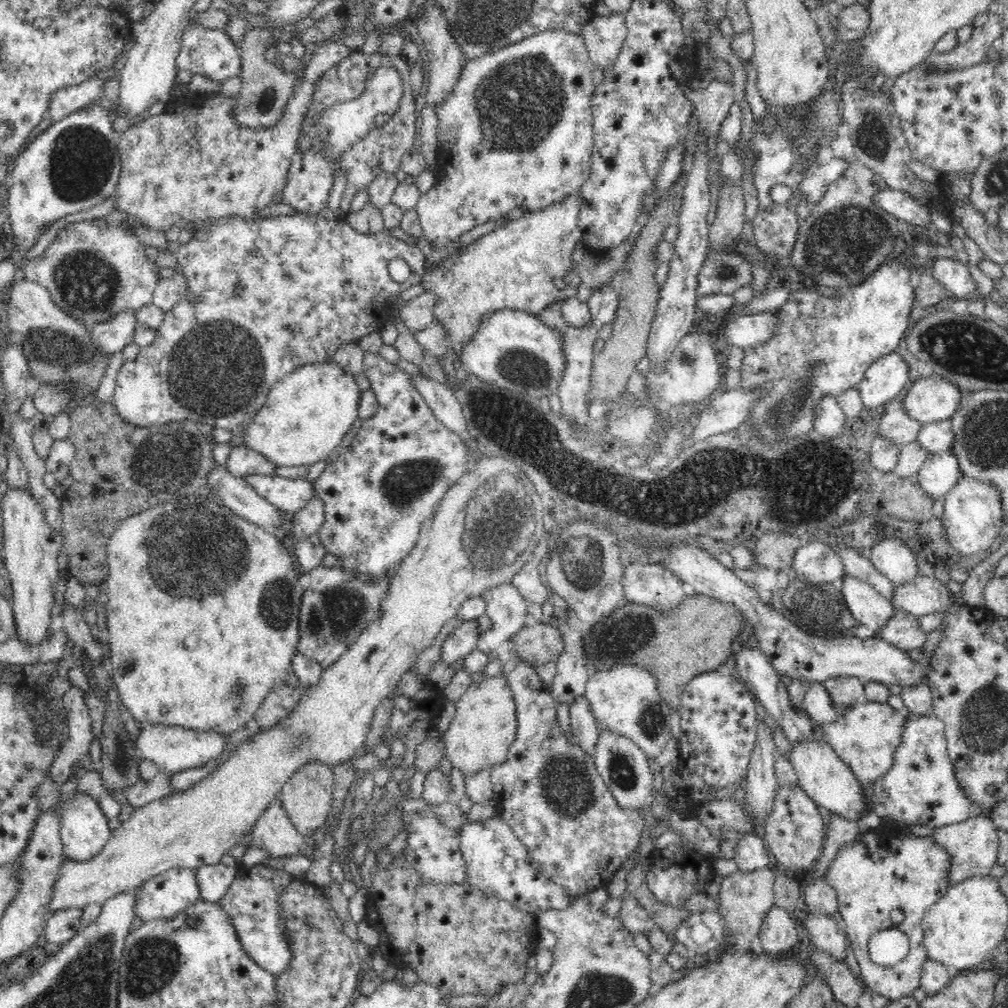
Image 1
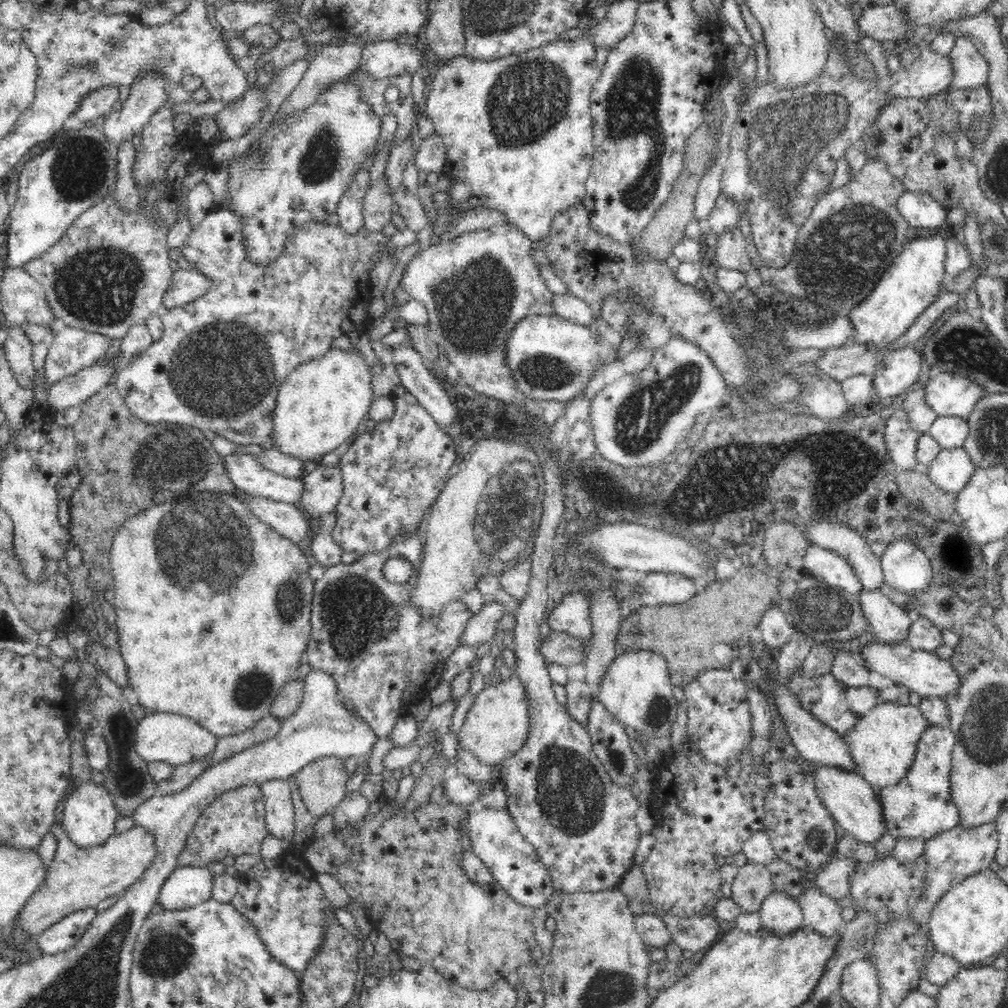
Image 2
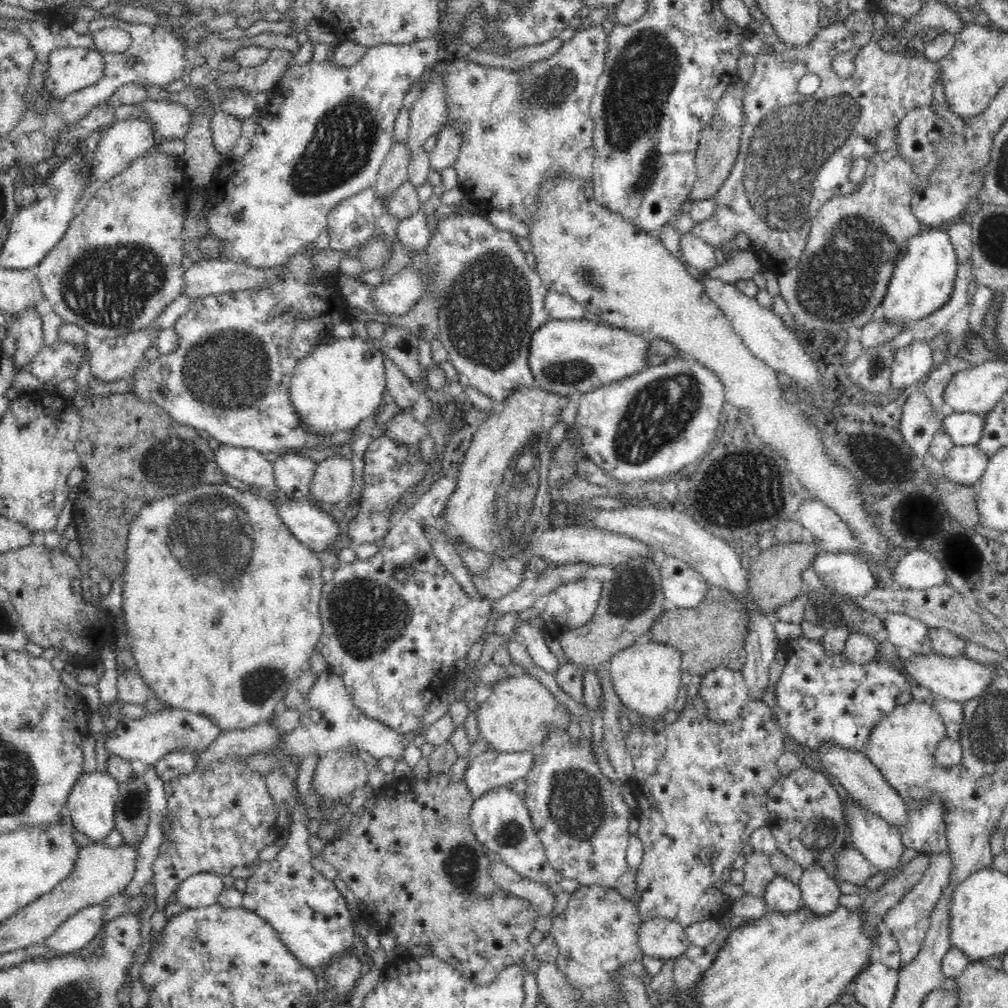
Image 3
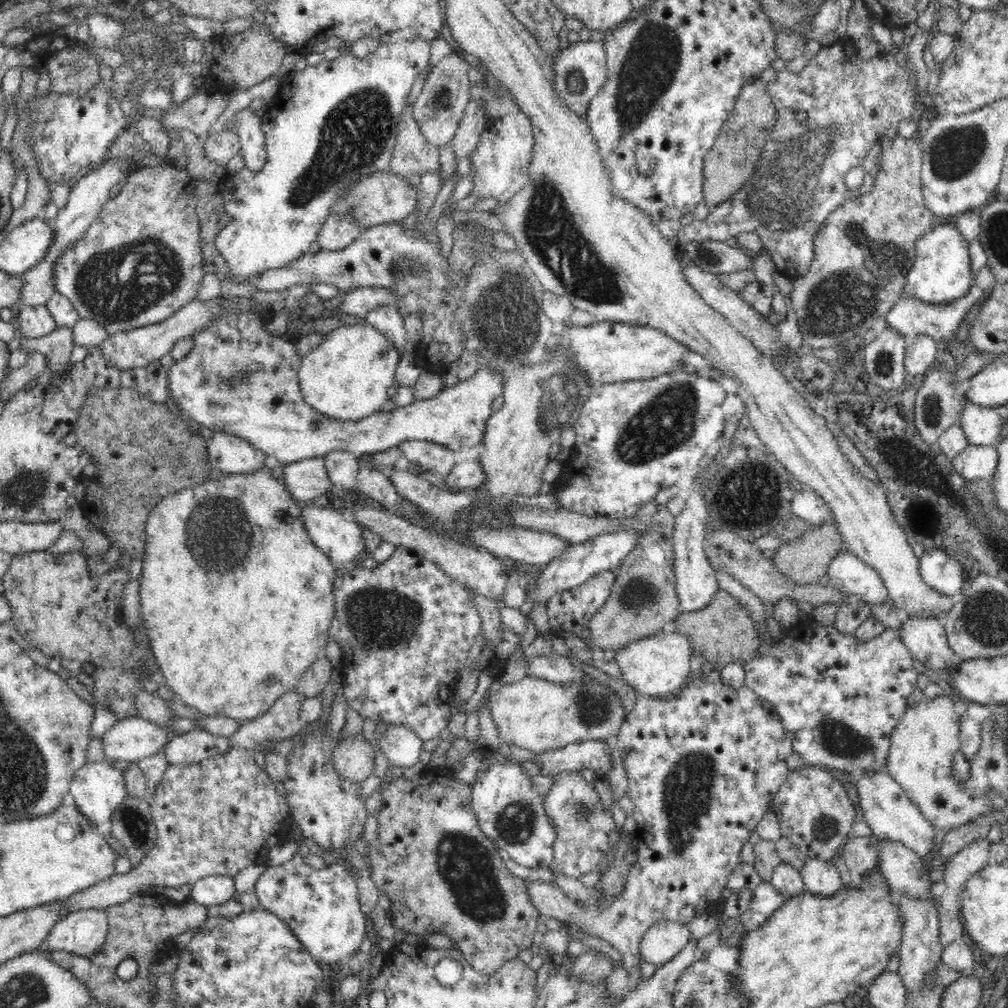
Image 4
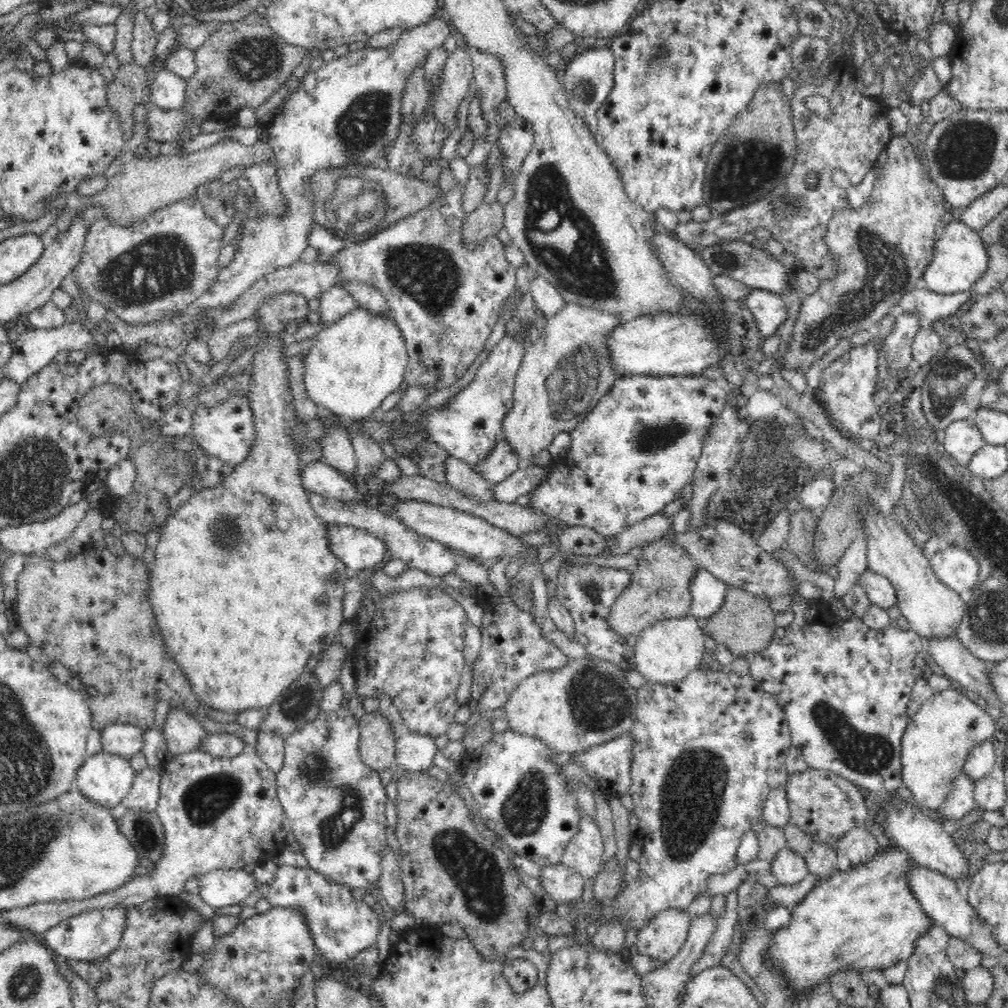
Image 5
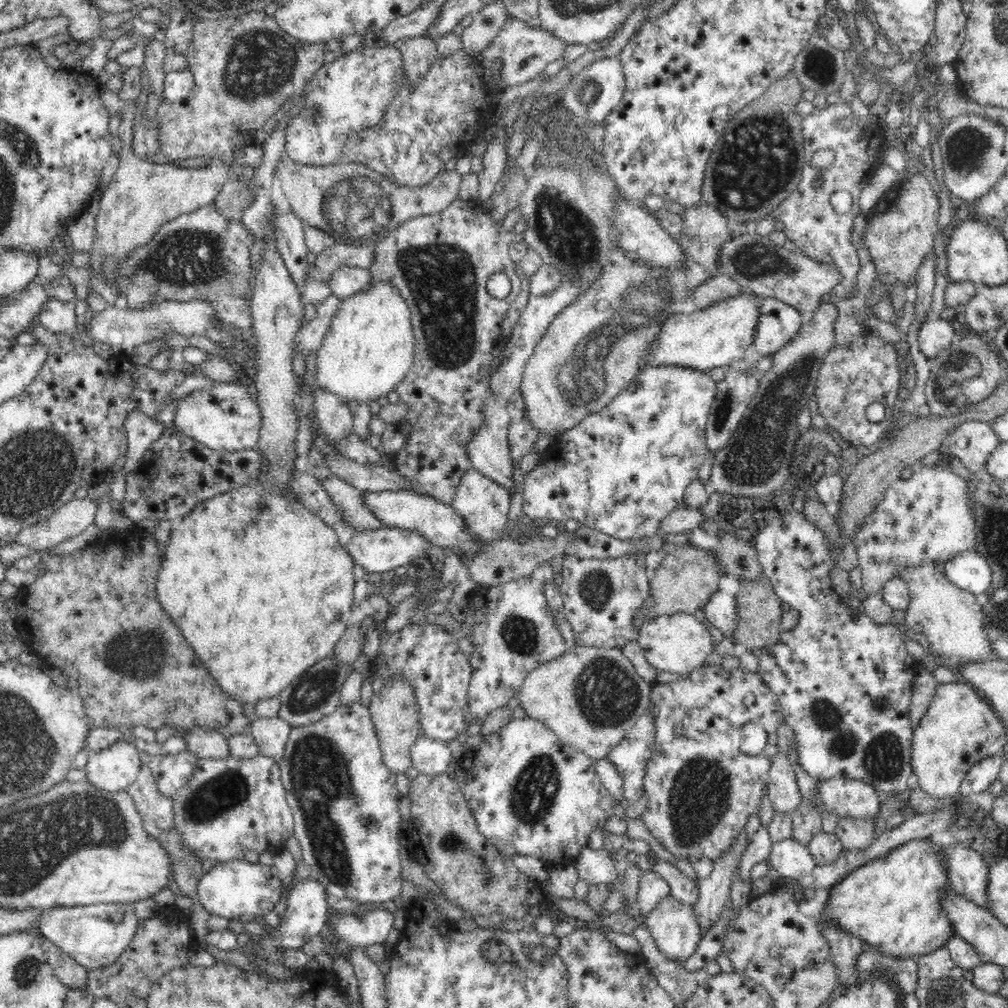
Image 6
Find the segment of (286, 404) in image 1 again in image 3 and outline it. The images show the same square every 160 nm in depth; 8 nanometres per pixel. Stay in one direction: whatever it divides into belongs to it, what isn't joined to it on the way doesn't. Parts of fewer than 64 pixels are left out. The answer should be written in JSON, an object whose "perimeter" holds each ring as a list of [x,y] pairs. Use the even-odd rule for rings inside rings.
{"perimeter":[[[360,337],[335,339],[330,344],[318,344],[316,350],[298,361],[291,376],[289,399],[301,425],[312,433],[330,437],[334,433],[353,430],[364,418],[375,414],[382,401],[382,392],[387,388],[384,370],[384,353],[376,341],[368,342]]]}

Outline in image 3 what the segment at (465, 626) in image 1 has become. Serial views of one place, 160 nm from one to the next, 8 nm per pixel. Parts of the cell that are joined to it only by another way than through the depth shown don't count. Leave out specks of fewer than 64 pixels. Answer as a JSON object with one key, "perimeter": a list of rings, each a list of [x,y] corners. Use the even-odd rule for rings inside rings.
{"perimeter":[[[587,562],[564,564],[558,565],[555,569],[545,568],[540,573],[536,573],[536,576],[527,575],[511,594],[492,602],[491,612],[502,617],[510,612],[520,613],[527,608],[532,608],[540,597],[551,595],[564,584],[584,579],[584,572],[591,565]]]}

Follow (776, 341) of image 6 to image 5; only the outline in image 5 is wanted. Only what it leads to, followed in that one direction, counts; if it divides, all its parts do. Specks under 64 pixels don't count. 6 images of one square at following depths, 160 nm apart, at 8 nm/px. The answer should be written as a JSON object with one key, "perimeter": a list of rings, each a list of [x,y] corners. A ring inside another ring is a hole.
{"perimeter":[[[752,289],[745,298],[748,308],[756,319],[758,329],[765,339],[770,337],[786,320],[787,306],[783,298],[764,289]]]}

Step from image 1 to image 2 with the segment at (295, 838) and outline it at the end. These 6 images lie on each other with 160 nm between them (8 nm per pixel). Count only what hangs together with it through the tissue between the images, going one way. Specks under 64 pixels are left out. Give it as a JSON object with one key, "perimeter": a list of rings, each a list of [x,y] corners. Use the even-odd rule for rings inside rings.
{"perimeter":[[[272,779],[261,784],[268,832],[276,838],[294,836],[294,802],[289,780]]]}

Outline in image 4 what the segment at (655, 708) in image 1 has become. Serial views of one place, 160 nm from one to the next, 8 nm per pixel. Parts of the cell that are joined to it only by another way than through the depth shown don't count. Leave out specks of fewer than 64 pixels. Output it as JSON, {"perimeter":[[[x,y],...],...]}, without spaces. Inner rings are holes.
{"perimeter":[[[668,626],[656,634],[617,649],[614,659],[620,667],[621,677],[634,688],[637,695],[665,697],[666,694],[678,690],[682,683],[689,679],[692,674],[690,671],[692,655],[693,648],[687,634],[682,634]]]}

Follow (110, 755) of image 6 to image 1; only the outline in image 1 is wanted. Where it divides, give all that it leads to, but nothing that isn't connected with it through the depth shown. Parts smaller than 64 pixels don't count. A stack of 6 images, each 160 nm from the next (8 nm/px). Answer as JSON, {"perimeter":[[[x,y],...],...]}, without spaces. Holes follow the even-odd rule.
{"perimeter":[[[82,793],[65,804],[59,831],[64,860],[78,862],[94,858],[111,835],[107,816],[91,796]]]}

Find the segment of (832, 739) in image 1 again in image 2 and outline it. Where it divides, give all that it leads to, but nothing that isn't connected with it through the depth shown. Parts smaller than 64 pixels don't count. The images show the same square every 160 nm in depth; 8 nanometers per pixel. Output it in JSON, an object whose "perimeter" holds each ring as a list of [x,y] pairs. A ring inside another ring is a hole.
{"perimeter":[[[880,702],[858,719],[854,730],[850,730],[842,737],[855,762],[855,771],[874,788],[884,788],[900,782],[907,770],[910,770],[917,742],[930,725],[916,705]]]}

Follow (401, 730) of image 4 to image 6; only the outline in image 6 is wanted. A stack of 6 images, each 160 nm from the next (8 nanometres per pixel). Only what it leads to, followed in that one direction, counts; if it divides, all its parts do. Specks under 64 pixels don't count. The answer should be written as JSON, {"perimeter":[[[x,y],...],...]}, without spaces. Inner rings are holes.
{"perimeter":[[[418,737],[410,747],[411,766],[419,773],[442,774],[455,763],[447,742]]]}

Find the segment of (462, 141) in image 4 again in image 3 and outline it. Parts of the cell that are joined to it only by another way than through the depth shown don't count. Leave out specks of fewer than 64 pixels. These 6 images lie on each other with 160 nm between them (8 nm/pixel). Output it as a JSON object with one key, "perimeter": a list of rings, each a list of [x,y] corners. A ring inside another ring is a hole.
{"perimeter":[[[455,126],[444,127],[437,136],[436,145],[429,152],[432,173],[452,167],[457,161],[461,147],[461,132]]]}

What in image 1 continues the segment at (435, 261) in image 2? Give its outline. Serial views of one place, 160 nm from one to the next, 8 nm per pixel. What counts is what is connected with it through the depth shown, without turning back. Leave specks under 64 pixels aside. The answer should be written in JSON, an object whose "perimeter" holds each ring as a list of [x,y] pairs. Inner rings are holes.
{"perimeter":[[[572,193],[565,199],[551,204],[540,211],[534,211],[531,213],[525,212],[524,216],[514,219],[513,221],[508,221],[504,226],[481,236],[478,240],[474,241],[473,244],[470,244],[470,246],[468,246],[464,252],[458,251],[457,253],[454,253],[453,256],[448,255],[448,257],[442,261],[442,265],[437,269],[432,269],[431,271],[425,272],[424,277],[422,278],[422,280],[425,281],[423,284],[423,289],[424,291],[430,291],[430,293],[434,293],[434,297],[436,297],[434,316],[436,319],[438,319],[438,321],[440,321],[440,323],[442,323],[442,325],[444,325],[444,327],[446,327],[446,331],[448,331],[448,335],[450,335],[458,360],[459,356],[461,355],[462,345],[477,333],[479,324],[481,323],[481,318],[485,314],[488,314],[490,311],[510,308],[512,310],[519,310],[531,313],[532,315],[537,315],[541,310],[544,310],[546,306],[550,306],[552,302],[561,299],[562,296],[564,296],[564,294],[560,292],[560,289],[558,289],[552,283],[552,280],[554,280],[554,278],[562,279],[564,274],[566,274],[566,272],[572,268],[572,251],[575,249],[576,244],[582,240],[582,234],[580,229],[577,227],[580,206],[582,206],[581,193]]]}

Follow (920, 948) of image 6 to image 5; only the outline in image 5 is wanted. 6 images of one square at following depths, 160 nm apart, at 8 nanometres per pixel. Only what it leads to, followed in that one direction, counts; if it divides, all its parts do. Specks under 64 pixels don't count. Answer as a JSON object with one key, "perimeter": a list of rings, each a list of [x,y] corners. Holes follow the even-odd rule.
{"perimeter":[[[889,847],[886,851],[879,852],[866,864],[860,864],[860,866],[852,867],[848,872],[842,872],[836,870],[830,877],[822,882],[818,882],[816,886],[812,887],[812,890],[805,894],[804,898],[791,910],[792,919],[786,924],[778,929],[778,932],[774,934],[774,942],[768,950],[768,954],[764,954],[764,963],[766,967],[777,968],[781,970],[781,974],[786,977],[786,983],[790,985],[792,993],[794,995],[800,995],[801,993],[810,993],[813,995],[814,990],[822,984],[829,981],[829,979],[840,972],[840,970],[855,970],[855,972],[860,972],[864,975],[865,972],[874,970],[884,970],[884,968],[892,967],[897,962],[905,961],[914,954],[914,948],[916,948],[916,940],[918,937],[924,936],[928,932],[928,928],[934,924],[934,920],[930,919],[926,913],[924,913],[921,904],[918,902],[918,899],[913,895],[913,892],[909,889],[907,885],[907,880],[905,876],[908,871],[911,871],[911,868],[914,865],[918,865],[915,860],[903,849],[899,847]]]}

